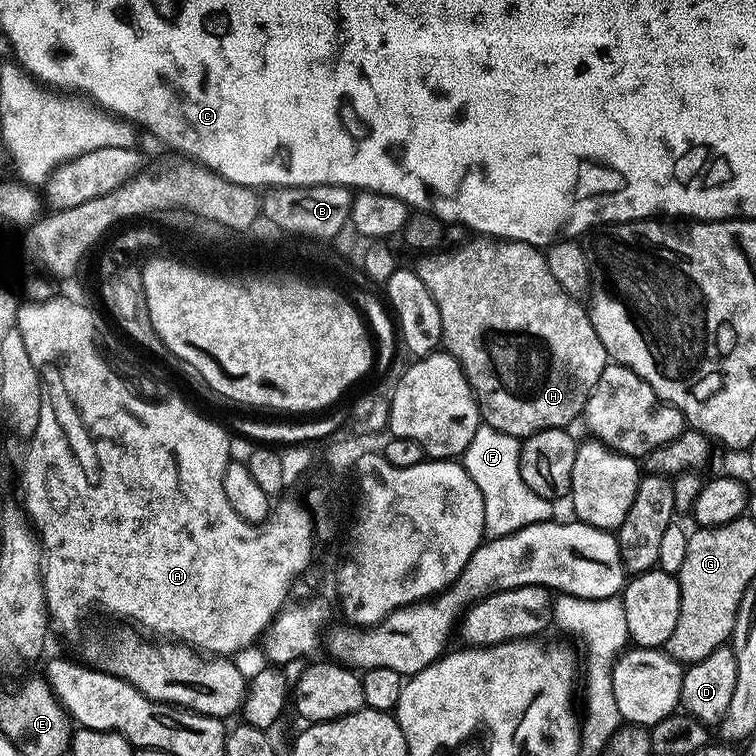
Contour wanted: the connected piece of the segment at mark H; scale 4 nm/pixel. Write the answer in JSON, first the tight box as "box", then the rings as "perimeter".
{"box":[414,234,610,438],"perimeter":[[[483,234],[472,239],[476,240],[468,240],[449,252],[429,251],[414,268],[438,306],[443,347],[464,371],[480,406],[483,423],[517,438],[551,428],[567,429],[568,423],[583,413],[598,378],[602,378],[602,370],[610,362],[602,338],[598,338],[588,316],[588,308],[558,286],[550,266],[546,266],[544,252],[537,245]]]}

